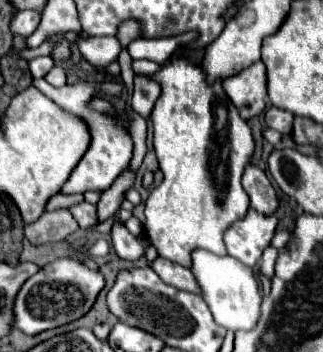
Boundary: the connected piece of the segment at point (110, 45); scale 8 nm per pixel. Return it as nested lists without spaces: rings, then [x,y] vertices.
[[[116,37],[76,38],[78,50],[93,66],[105,68],[107,59],[117,59],[121,52],[121,45]]]

